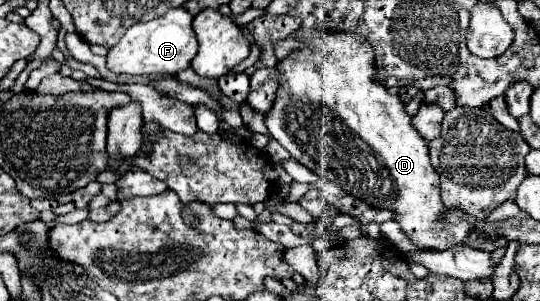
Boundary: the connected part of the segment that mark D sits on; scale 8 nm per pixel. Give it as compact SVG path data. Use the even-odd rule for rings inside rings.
M308 31L300 33L308 43L300 51L294 51L284 63L278 63L280 71L280 95L276 107L266 115L266 127L270 135L288 153L318 173L320 179L340 185L348 195L366 201L370 207L388 209L394 213L394 221L402 233L420 249L444 251L464 241L472 229L472 221L450 223L444 219L448 207L440 199L440 179L428 157L428 143L410 125L410 115L404 111L404 103L398 95L390 95L384 85L372 81L374 59L368 43L352 33L328 33Z

